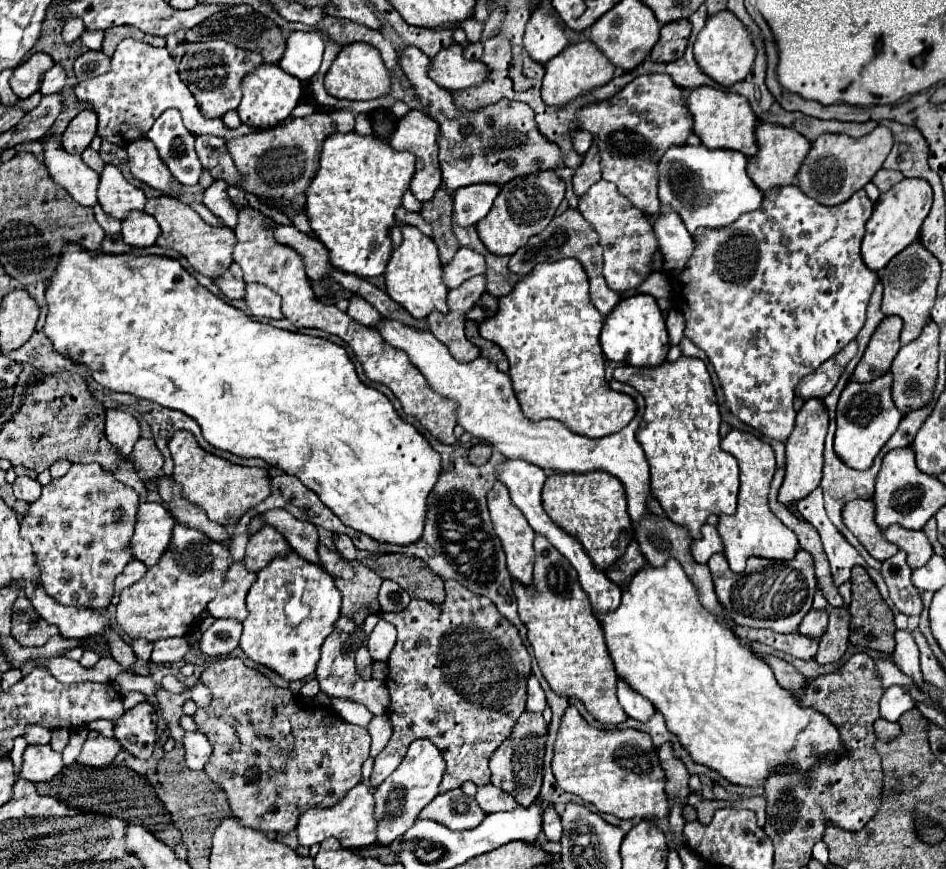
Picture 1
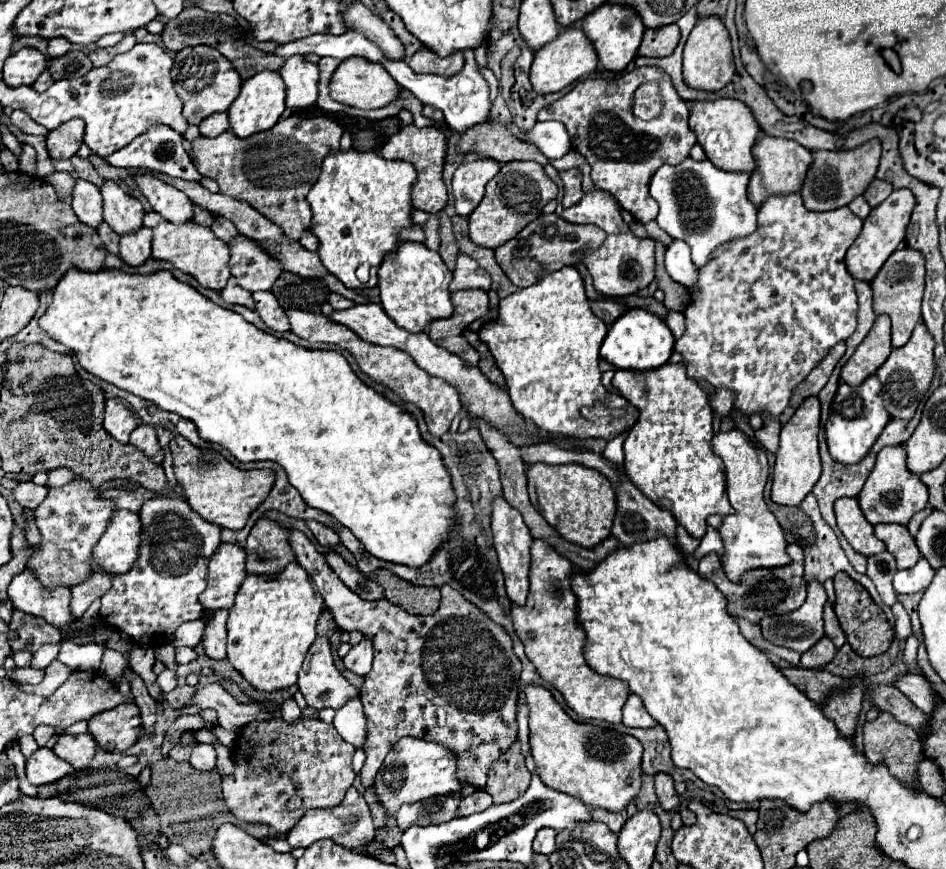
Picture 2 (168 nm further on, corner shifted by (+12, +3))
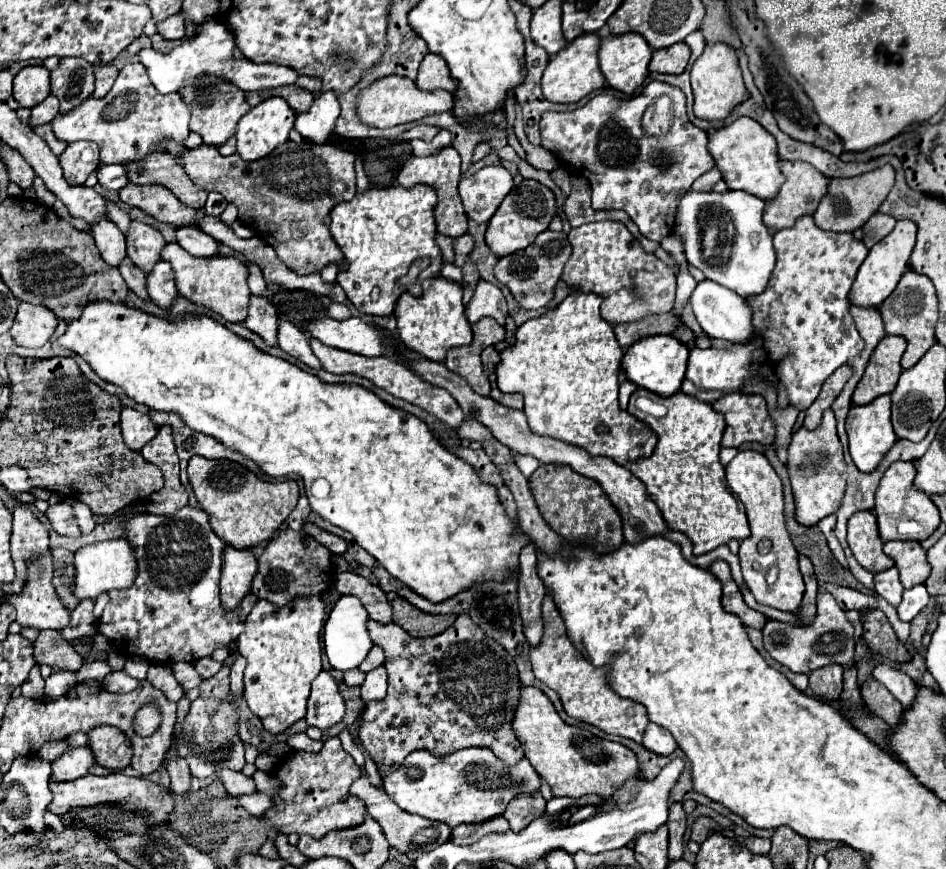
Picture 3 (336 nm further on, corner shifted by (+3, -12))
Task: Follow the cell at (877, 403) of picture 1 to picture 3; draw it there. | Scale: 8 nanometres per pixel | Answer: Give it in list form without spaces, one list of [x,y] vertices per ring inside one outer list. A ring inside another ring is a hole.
[[[889,394],[875,398],[871,404],[865,404],[865,406],[851,406],[845,424],[847,424],[847,436],[849,436],[849,452],[851,452],[855,466],[861,472],[873,472],[897,440],[893,426],[891,426],[891,398],[889,398]]]

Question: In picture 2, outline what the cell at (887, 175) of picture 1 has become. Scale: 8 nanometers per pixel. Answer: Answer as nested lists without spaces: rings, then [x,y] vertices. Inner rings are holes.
[[[874,179],[870,183],[870,187],[868,187],[868,191],[864,193],[864,199],[866,199],[866,203],[870,207],[874,207],[874,205],[880,205],[882,201],[886,201],[890,193],[892,193],[892,185],[890,183],[880,181],[880,179]]]

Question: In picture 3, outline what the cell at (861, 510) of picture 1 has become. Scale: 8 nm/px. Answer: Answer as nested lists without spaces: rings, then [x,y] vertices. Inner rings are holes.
[[[855,512],[855,516],[849,518],[847,542],[863,568],[879,572],[893,566],[893,560],[883,552],[883,540],[879,536],[873,512]]]

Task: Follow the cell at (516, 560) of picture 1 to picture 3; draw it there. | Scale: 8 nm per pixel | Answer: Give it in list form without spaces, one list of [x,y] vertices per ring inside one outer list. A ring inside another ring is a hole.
[[[529,542],[521,548],[519,556],[519,612],[523,620],[523,632],[531,646],[543,636],[543,620],[541,620],[541,602],[545,596],[545,584],[537,574],[537,550]]]

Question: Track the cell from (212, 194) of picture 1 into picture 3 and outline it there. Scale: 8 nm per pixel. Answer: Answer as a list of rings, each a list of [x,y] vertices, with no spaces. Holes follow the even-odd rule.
[[[247,262],[245,266],[247,266],[247,270],[249,270],[249,278],[247,278],[247,282],[249,282],[249,290],[251,290],[251,294],[271,298],[273,294],[267,290],[267,284],[265,284],[265,280],[263,280],[263,276],[261,276],[259,266],[253,264],[253,262]]]

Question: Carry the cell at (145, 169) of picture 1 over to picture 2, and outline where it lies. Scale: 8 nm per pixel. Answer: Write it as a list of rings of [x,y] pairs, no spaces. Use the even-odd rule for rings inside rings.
[[[136,173],[134,181],[138,183],[144,197],[150,201],[152,209],[158,215],[162,215],[166,221],[180,225],[194,219],[194,203],[176,187],[162,183],[152,173],[144,173],[144,175]]]

